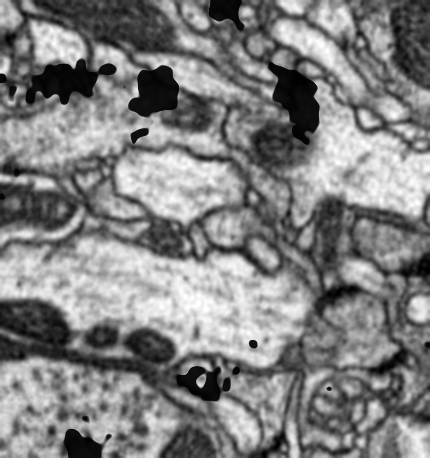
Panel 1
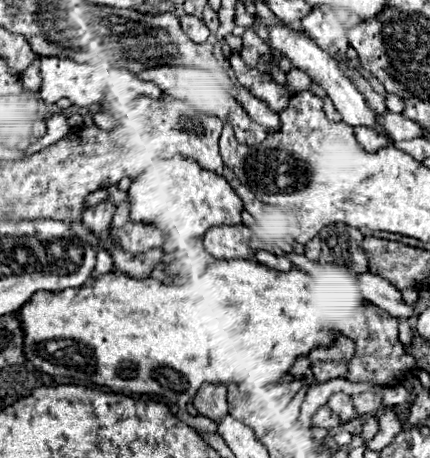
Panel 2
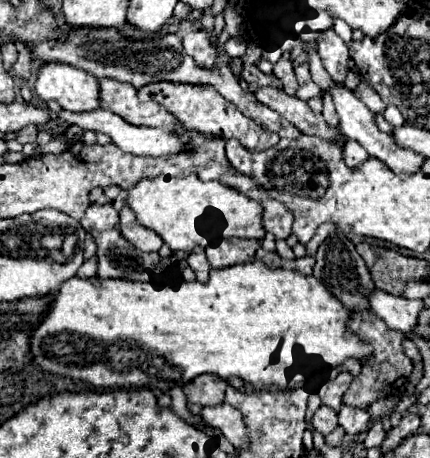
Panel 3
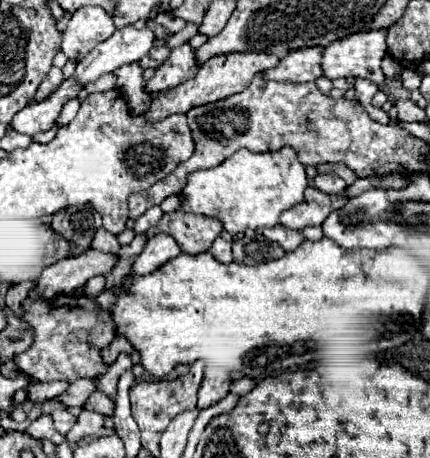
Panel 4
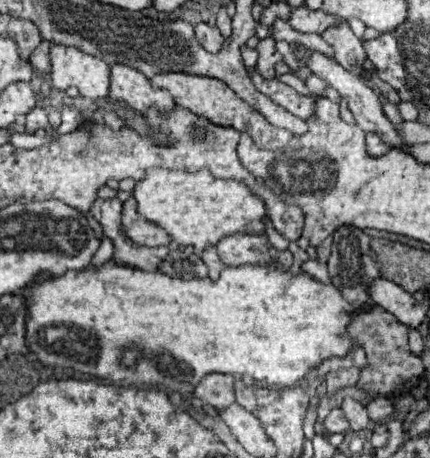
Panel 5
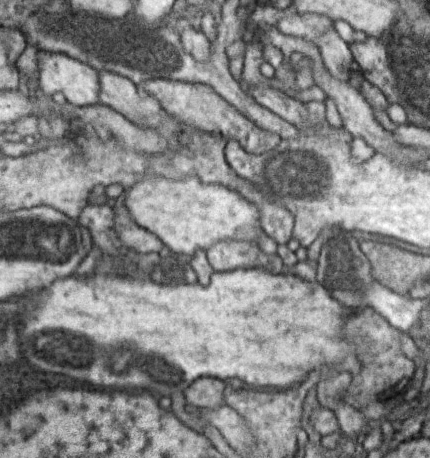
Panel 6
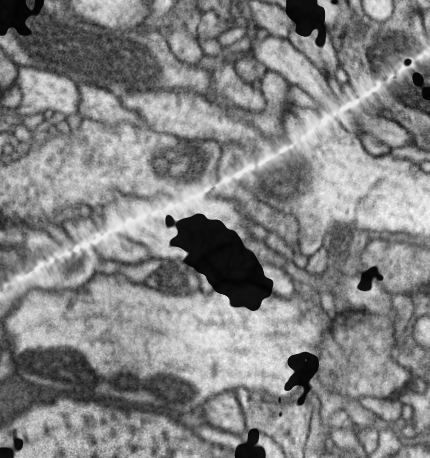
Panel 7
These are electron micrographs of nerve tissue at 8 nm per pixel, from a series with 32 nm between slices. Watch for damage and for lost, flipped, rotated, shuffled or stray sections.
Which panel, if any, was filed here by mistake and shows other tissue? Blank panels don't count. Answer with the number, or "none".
none

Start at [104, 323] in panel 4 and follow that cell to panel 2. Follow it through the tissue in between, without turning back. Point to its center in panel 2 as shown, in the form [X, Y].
[343, 349]

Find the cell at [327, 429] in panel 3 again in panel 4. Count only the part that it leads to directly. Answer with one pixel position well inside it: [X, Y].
[87, 424]

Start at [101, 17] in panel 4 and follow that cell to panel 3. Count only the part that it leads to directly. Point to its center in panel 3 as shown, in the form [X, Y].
[335, 54]

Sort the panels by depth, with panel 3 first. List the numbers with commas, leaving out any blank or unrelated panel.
3, 6, 5, 2, 1, 7, 4

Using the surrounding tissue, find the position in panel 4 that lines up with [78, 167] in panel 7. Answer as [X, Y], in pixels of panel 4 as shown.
[321, 131]

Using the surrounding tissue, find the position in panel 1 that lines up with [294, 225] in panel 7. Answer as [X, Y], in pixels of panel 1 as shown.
[286, 191]

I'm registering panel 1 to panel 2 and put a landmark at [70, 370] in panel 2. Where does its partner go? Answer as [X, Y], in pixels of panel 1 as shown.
[37, 340]

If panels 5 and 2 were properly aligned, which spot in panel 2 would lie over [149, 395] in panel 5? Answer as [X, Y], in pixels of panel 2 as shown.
[149, 406]

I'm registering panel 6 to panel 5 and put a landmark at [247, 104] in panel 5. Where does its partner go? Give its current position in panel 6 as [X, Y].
[234, 107]

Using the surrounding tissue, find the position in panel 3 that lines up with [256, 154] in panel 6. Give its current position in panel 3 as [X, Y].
[256, 151]

